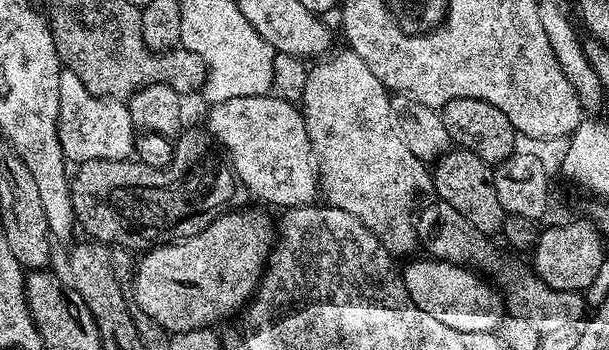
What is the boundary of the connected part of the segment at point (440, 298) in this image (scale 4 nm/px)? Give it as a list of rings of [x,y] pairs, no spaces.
[[[412,258],[403,265],[402,275],[404,285],[418,310],[426,310],[438,322],[451,326],[453,330],[466,330],[467,332],[496,332],[502,319],[502,296],[487,284],[489,281],[483,275],[477,274],[471,267],[463,264],[452,264],[449,260],[438,260],[435,258],[423,258],[416,260]]]

